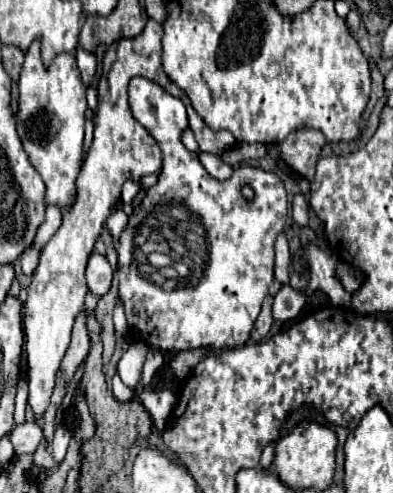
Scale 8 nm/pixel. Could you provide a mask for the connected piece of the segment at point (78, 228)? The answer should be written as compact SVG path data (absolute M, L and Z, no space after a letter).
M154 19L148 21L146 29L134 39L120 39L116 43L118 59L108 73L110 93L106 101L100 101L98 119L94 125L94 141L82 165L82 171L76 179L76 199L64 211L62 225L42 249L38 269L28 287L28 299L24 303L24 341L26 341L26 359L28 359L28 405L32 409L34 423L40 423L46 407L50 405L50 395L54 391L56 373L60 361L70 343L70 331L76 315L84 309L86 297L86 279L84 269L88 257L94 249L94 243L112 213L112 205L120 199L120 189L124 181L138 181L142 175L158 173L162 167L162 147L158 141L140 125L128 105L128 81L136 75L156 81L170 95L182 99L188 111L190 129L196 135L202 153L222 155L228 147L234 145L234 137L228 131L212 131L192 109L190 99L182 89L178 89L162 69L162 37L164 29Z

